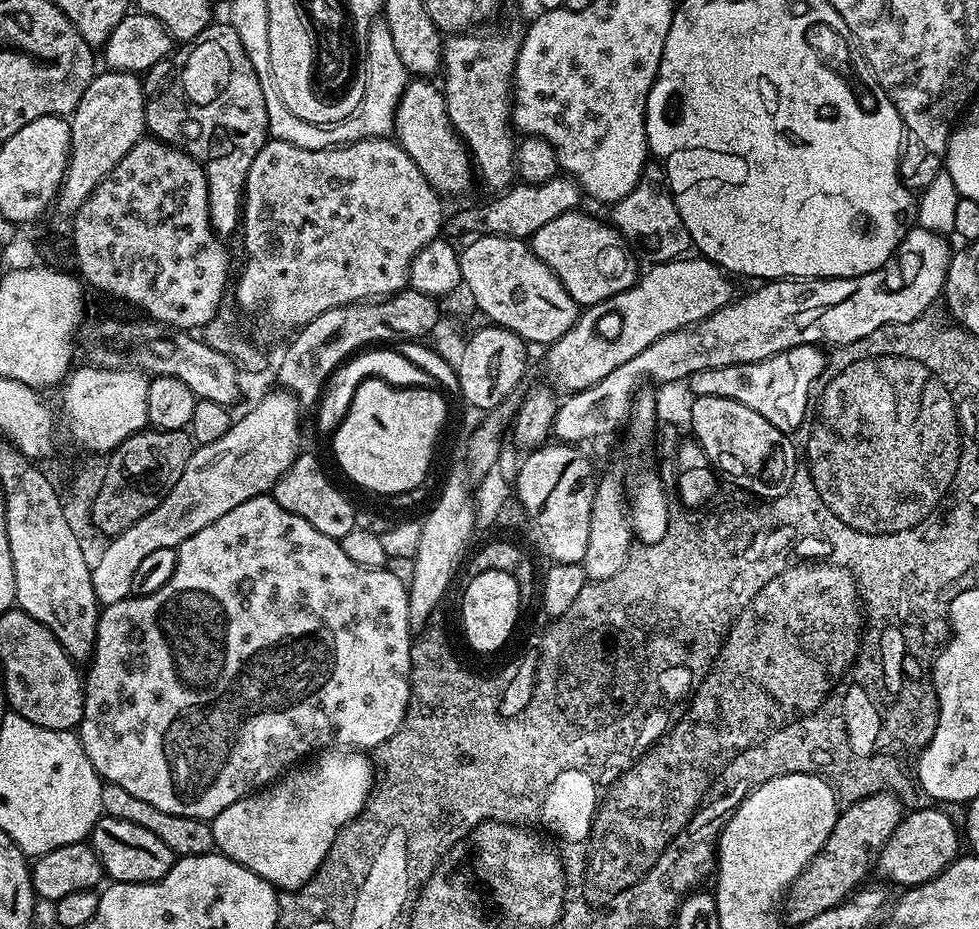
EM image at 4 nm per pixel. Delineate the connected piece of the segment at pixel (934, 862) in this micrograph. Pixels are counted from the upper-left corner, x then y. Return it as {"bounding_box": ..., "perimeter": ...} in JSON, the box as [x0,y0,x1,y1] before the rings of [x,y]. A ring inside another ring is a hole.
{"bounding_box":[875,806,962,889],"perimeter":[[[921,806],[909,811],[876,857],[875,871],[880,871],[882,879],[889,880],[892,884],[900,884],[901,889],[930,882],[938,874],[942,874],[946,866],[954,863],[962,852],[961,829],[959,832],[955,822],[946,813],[939,812],[944,810],[936,806],[928,807],[932,808]]]}

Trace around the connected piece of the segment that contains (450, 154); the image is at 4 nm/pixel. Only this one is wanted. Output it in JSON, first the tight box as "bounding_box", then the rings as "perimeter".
{"bounding_box":[394,78,474,197],"perimeter":[[[428,78],[409,79],[398,102],[394,139],[410,158],[414,158],[414,166],[422,170],[433,190],[445,197],[460,196],[471,186],[472,180],[474,184],[474,165],[468,147],[452,129],[443,91],[432,83]]]}

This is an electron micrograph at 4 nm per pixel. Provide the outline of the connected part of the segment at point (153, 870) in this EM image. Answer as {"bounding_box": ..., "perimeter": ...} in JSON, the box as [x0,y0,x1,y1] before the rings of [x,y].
{"bounding_box":[90,816,178,884],"perimeter":[[[113,816],[100,817],[92,828],[90,843],[102,862],[105,877],[117,884],[149,884],[160,880],[178,859],[170,846],[166,846],[162,838],[150,834],[150,830],[134,826],[134,822],[122,822]]]}

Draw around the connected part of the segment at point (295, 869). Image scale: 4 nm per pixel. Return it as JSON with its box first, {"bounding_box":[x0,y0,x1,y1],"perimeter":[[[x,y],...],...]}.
{"bounding_box":[210,750,374,890],"perimeter":[[[324,750],[319,754],[313,755],[307,762],[301,763],[299,766],[293,767],[291,770],[285,771],[275,782],[244,796],[238,802],[234,802],[230,806],[226,806],[222,811],[213,816],[210,823],[212,833],[214,834],[214,842],[216,848],[223,855],[228,856],[234,862],[238,862],[242,866],[246,866],[246,870],[250,870],[254,874],[258,874],[265,882],[271,884],[277,890],[300,890],[303,889],[304,883],[308,879],[312,880],[316,875],[316,871],[320,866],[326,854],[330,850],[330,846],[334,842],[334,838],[344,829],[345,825],[356,819],[361,812],[364,811],[364,805],[367,804],[369,796],[374,791],[374,764],[371,759],[363,751],[360,750]]]}

